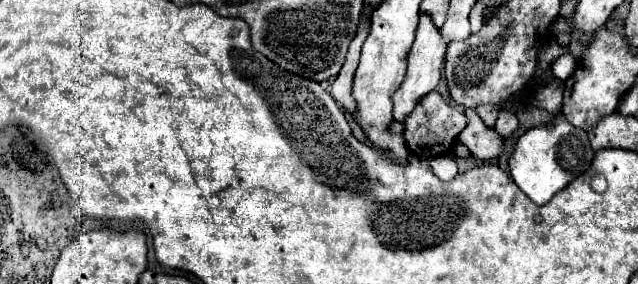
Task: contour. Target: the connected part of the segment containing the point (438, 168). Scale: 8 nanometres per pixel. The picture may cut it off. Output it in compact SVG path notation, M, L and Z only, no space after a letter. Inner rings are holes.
M440 155L440 157L432 159L430 165L434 169L434 175L440 177L442 181L450 181L458 173L458 167L456 167L454 157L448 157L448 155Z

